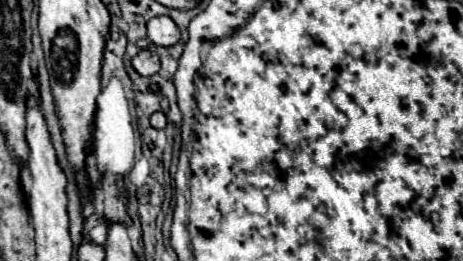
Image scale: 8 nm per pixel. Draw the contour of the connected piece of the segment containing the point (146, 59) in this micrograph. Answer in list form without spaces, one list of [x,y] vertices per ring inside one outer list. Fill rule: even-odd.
[[[146,49],[146,51],[140,51],[140,53],[132,59],[132,67],[134,67],[140,75],[150,77],[150,75],[154,75],[154,73],[160,71],[160,59],[158,59],[158,55],[156,55],[154,51]]]

